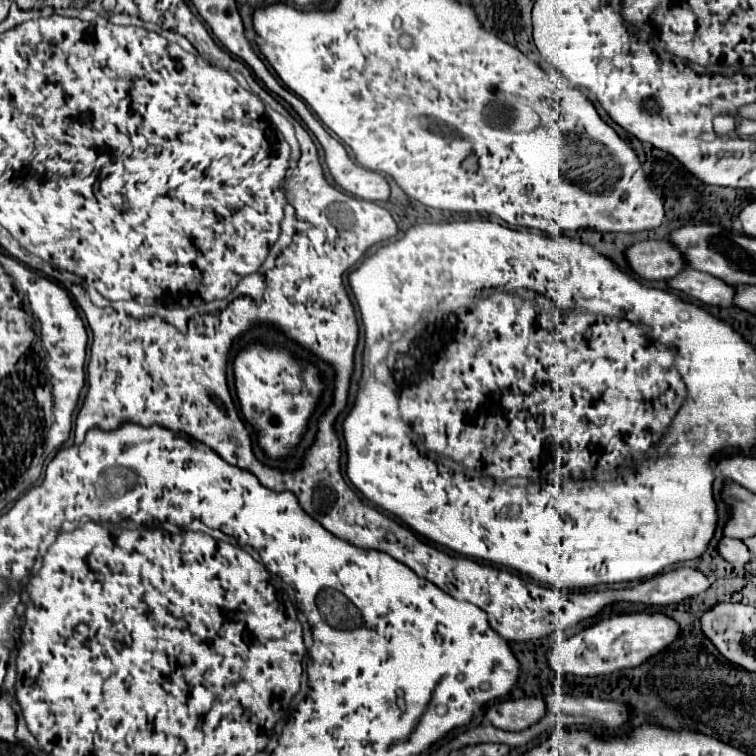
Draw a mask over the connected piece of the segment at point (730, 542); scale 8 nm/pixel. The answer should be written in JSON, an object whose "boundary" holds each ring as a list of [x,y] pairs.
{"boundary":[[[722,538],[718,542],[718,552],[724,560],[732,562],[732,564],[746,564],[750,560],[750,552],[746,548],[746,544],[742,540],[734,540],[734,538]]]}

